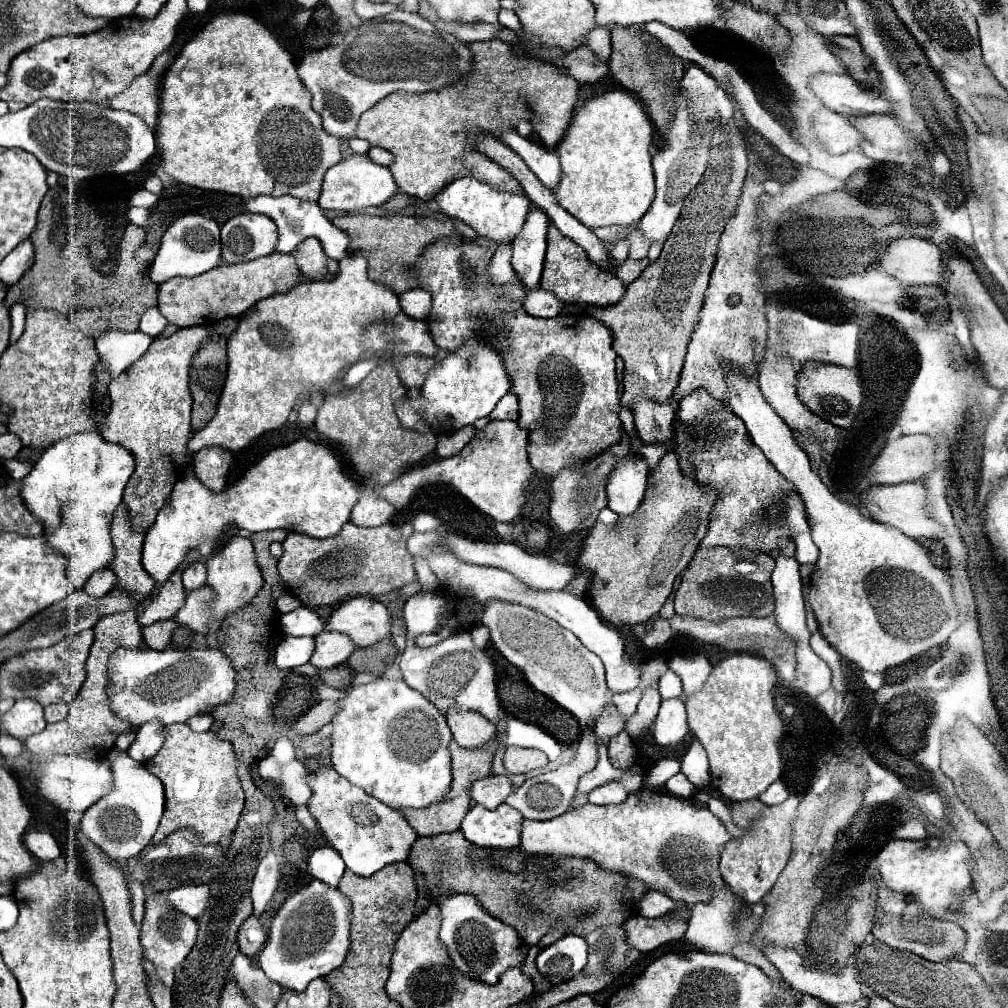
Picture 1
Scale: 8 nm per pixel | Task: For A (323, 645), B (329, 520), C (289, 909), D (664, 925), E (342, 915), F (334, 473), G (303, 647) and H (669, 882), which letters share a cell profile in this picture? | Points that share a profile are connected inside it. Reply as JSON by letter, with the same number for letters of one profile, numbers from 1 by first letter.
{"A":1,"B":2,"C":3,"D":4,"E":3,"F":2,"G":5,"H":6}

